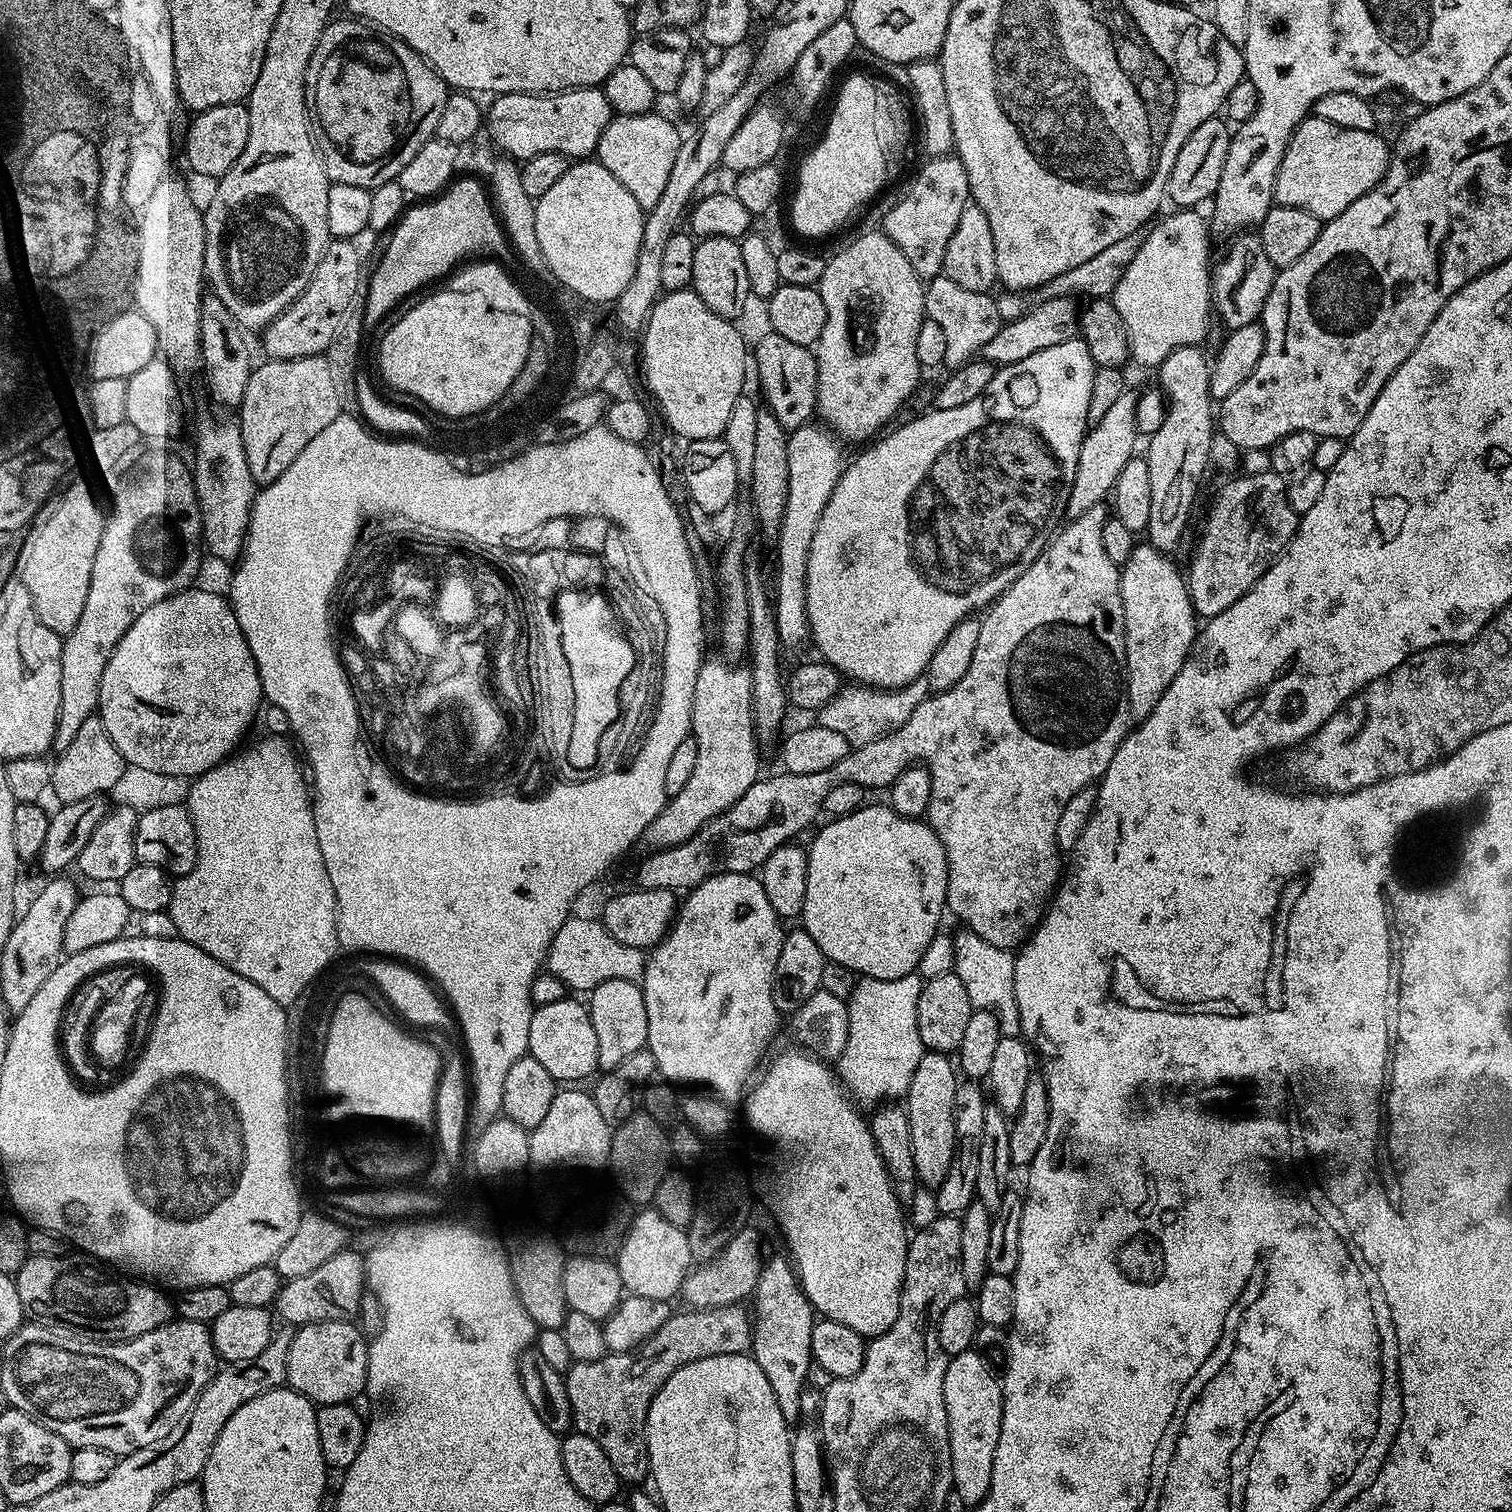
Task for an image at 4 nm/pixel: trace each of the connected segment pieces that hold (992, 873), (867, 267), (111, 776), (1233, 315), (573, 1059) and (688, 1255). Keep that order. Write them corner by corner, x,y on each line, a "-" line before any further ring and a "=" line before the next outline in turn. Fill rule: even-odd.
1103,503
1095,504
1090,510
1086,510
1086,514
1071,517
1067,521
1069,524
1065,523
1053,535
1042,555
1001,596
992,601
980,620
978,647
974,649
974,658
970,658
970,666
967,668
965,676
955,686
950,686
950,690
929,695
918,705
910,718
898,727
898,730
886,733
877,741
853,747
845,756
838,758
838,762
834,762
834,766
814,768
810,774
784,772
779,774
780,776
770,777
769,780
757,778
750,786
750,790
746,790
746,794
742,794
742,798
738,798
738,802
734,802
734,806
730,806
713,820
708,820
700,827
700,831
690,838
686,838
686,842
673,848
658,848
649,851
647,853
649,856
636,868
637,885
640,888
653,888
654,890
681,890
680,888
691,890
697,888
706,878
718,874
755,873
766,862
766,858
770,858
770,854
774,854
774,850
795,841
799,832
806,831
815,822
816,815
821,815
826,802
826,794
830,794
830,790
834,790
834,786
856,784
865,790
871,790
871,788
884,790
894,782
894,778
898,778
898,774
902,774
902,770
921,764
927,768
930,774
930,806
928,807
926,823
934,830
934,834
938,834
938,838
946,850
946,862
948,863
947,911
951,915
953,912
964,923
961,925
967,931
978,934
978,938
986,938
986,942
999,948
1019,949
1024,941
1032,935
1036,925
1043,920
1044,913
1062,879
1062,864
1060,868
1062,851
1056,844
1055,834
1063,807
1083,788
1095,785
1099,781
1104,771
1110,766
1110,758
1114,758
1118,746
1130,731
1127,690
1125,688
1126,642
1124,641
1123,600
1120,593
1120,568
1114,561
1110,560
1102,544
1103,526
1109,517
1109,509
=
880,230
858,237
833,260
827,261
825,272
818,283
822,302
826,302
826,326
822,326
820,341
814,345
818,370
815,415
821,416
819,419
837,437
845,441
871,441
881,431
879,428
911,398
922,375
917,343
918,326
922,326
926,318
925,287
925,281
914,274
902,250
898,250
898,246
894,246
894,242
890,242
890,238
=
99,714
86,718
86,722
82,722
82,726
78,729
78,734
74,734
70,746
66,746
66,750
55,758
57,760
52,764
50,792
53,797
56,795
60,799
61,805
82,802
82,798
111,793
118,778
122,777
126,765
124,756
118,750
118,746
114,746
=
1240,234
1231,241
1220,261
1215,261
1212,274
1212,303
1215,313
1231,330
1238,326
1250,326
1259,321
1264,312
1264,303
1270,294
1270,286
1276,280
1277,268
1266,258
1259,235
=
565,998
550,1002
550,1006
536,1008
530,1018
527,1055
542,1062
557,1082
580,1082
576,1080
591,1077
597,1071
598,1037
594,1035
594,1022
590,1022
587,1003
580,1001
579,1004
=
644,1206
637,1212
640,1213
631,1217
628,1235
614,1256
625,1293
671,1301
684,1285
684,1279
694,1264
687,1231
674,1226
674,1222
666,1222
655,1207

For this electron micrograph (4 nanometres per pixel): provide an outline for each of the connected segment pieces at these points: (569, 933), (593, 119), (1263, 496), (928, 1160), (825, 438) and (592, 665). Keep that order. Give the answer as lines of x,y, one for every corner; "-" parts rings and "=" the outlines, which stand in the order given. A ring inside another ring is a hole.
573,915
554,934
552,945
548,948
547,971
564,983
565,989
590,994
602,982
614,978
639,981
644,974
646,956
634,946
622,946
599,919
587,920
584,916
=
600,86
566,88
551,94
506,92
493,100
496,101
486,108
486,136
488,132
489,138
504,151
501,153
517,162
551,152
569,158
591,157
602,138
602,130
606,130
614,115
=
1273,471
1256,472
1253,476
1240,476
1229,484
1224,484
1216,492
1208,513
1204,516
1204,525
1200,528
1200,537
1196,540
1196,549
1192,552
1192,561
1186,569
1186,581
1189,597
1197,617
1211,618
1230,610
1242,594
1246,594
1268,572
1269,566
1283,552
1296,532
1298,513
1288,501
1288,486
1283,475
=
925,1051
914,1069
914,1076
910,1080
906,1093
906,1111
910,1122
910,1146
914,1146
914,1170
916,1179
921,1185
924,1184
929,1190
940,1187
950,1170
950,1162
956,1157
956,1131
954,1130
954,1094
958,1083
958,1068
952,1064
947,1055
942,1052
=
816,422
791,429
788,437
790,484
786,494
786,510
782,514
780,533
774,542
776,548
776,584
774,580
774,611
778,638
785,649
796,648
809,639
806,614
806,562
814,530
834,486
846,467
846,456
840,449
841,441
827,427
=
585,591
581,596
568,595
560,600
560,616
564,623
565,648
571,660
572,677
576,684
576,712
578,719
573,728
572,744
568,751
571,765
592,765
599,726
608,724
616,712
616,690
632,661
628,644
613,632
604,607
603,591
-
596,704
600,704
600,717
596,717

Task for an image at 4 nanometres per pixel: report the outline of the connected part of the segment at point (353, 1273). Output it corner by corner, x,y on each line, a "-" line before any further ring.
345,1250
334,1254
318,1270
303,1278
284,1280
280,1285
280,1293
276,1295
274,1312
280,1316
285,1325
299,1326
313,1324
314,1322
326,1322
327,1320
351,1321
360,1311
360,1303
363,1302
366,1293
366,1281
364,1279
365,1257
351,1250

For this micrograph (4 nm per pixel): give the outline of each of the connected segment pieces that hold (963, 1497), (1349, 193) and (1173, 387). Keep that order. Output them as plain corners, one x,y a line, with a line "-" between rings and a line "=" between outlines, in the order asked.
969,1350
949,1359
942,1382
950,1434
952,1490
955,1499
969,1506
982,1503
990,1490
990,1474
994,1474
998,1434
1002,1430
1004,1389
1001,1377
992,1372
993,1365
982,1353
=
1309,115
1294,130
1286,146
1286,154
1280,163
1276,179
1276,204
1294,206
1314,214
1321,222
1334,219
1350,202
1358,202
1375,184
1381,183
1388,173
1390,155
1389,141
1384,141
1380,134
1366,130
1346,130
1346,126
1334,126
1334,122
1322,122
1322,118
=
1195,344
1182,346
1167,356
1158,369
1158,387
1168,401
1168,409
1162,426
1146,440
1150,470
1150,522
1146,540
1165,554
1172,554
1179,546
1200,492
1200,479
1212,460
1214,401
1208,381
1210,360
1207,355
1204,357
1204,350

